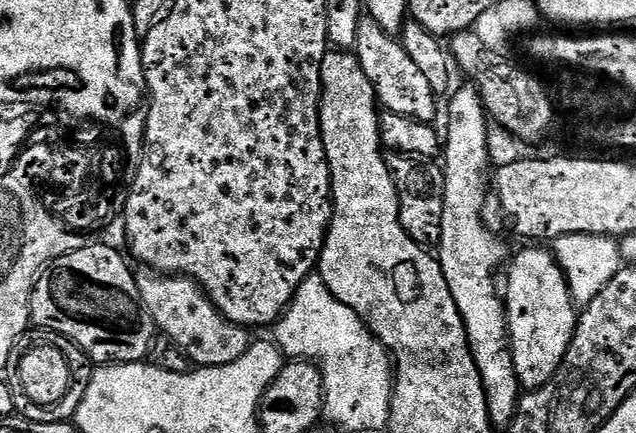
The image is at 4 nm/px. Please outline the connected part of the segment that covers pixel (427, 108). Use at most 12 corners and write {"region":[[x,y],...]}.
{"region":[[374,21],[354,52],[379,105],[422,123],[438,97],[397,37]]}

